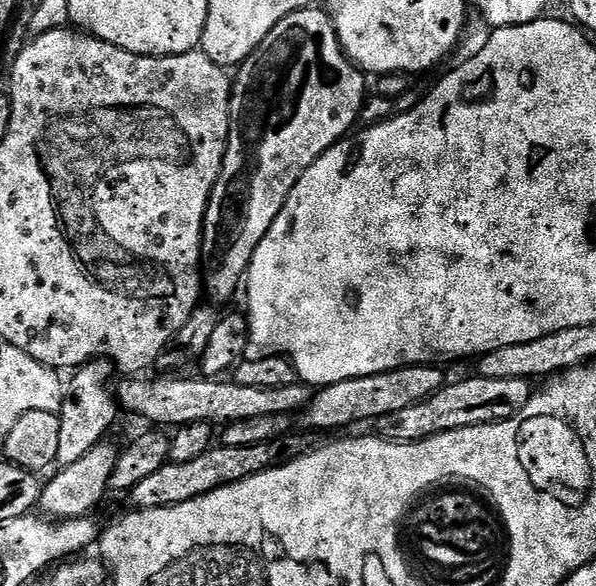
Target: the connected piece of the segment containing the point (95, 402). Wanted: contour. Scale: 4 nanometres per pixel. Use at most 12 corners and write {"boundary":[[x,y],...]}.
{"boundary":[[108,359],[87,361],[61,403],[56,464],[106,440],[119,405]]}

